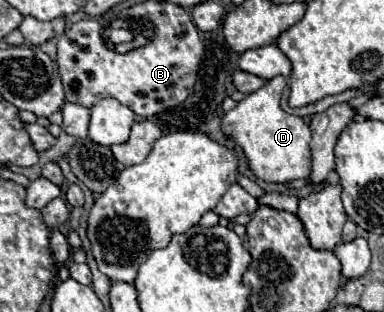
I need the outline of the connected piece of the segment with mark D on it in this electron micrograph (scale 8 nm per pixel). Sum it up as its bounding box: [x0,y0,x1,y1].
[222,75,312,183]

